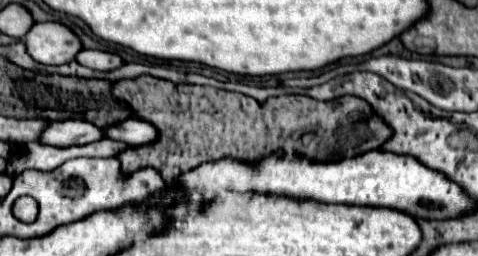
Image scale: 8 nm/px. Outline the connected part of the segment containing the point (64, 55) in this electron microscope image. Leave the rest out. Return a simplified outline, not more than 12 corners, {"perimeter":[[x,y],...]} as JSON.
{"perimeter":[[34,23],[22,41],[42,65],[70,63],[80,39],[62,23]]}

